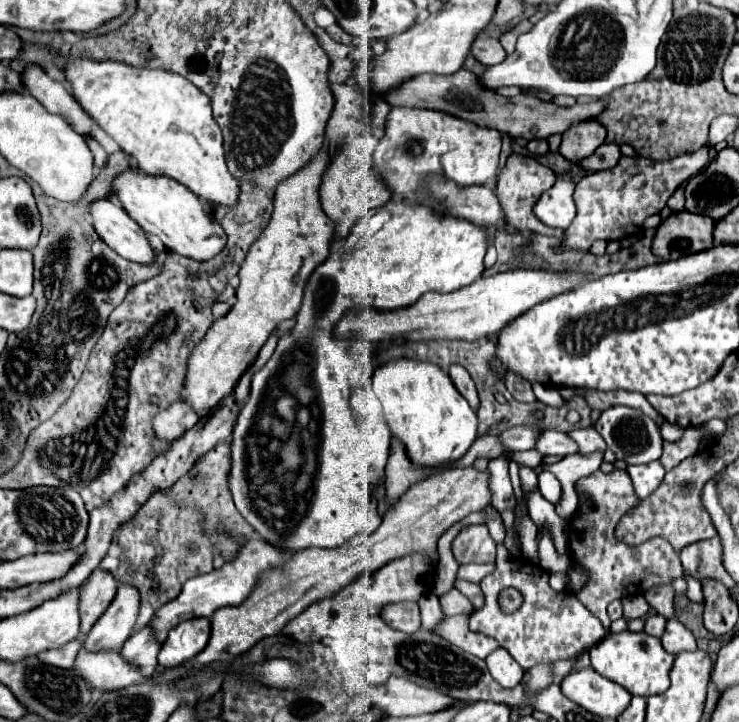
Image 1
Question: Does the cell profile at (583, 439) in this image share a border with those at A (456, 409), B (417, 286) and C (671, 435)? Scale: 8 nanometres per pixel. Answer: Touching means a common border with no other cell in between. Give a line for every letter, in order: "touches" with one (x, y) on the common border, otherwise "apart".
A: apart
B: apart
C: apart

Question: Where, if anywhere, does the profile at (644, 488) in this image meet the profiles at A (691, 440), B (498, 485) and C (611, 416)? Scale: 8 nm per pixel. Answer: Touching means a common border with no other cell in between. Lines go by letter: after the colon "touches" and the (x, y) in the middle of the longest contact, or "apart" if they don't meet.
A: touches (662, 464)
B: apart
C: touches (644, 463)

